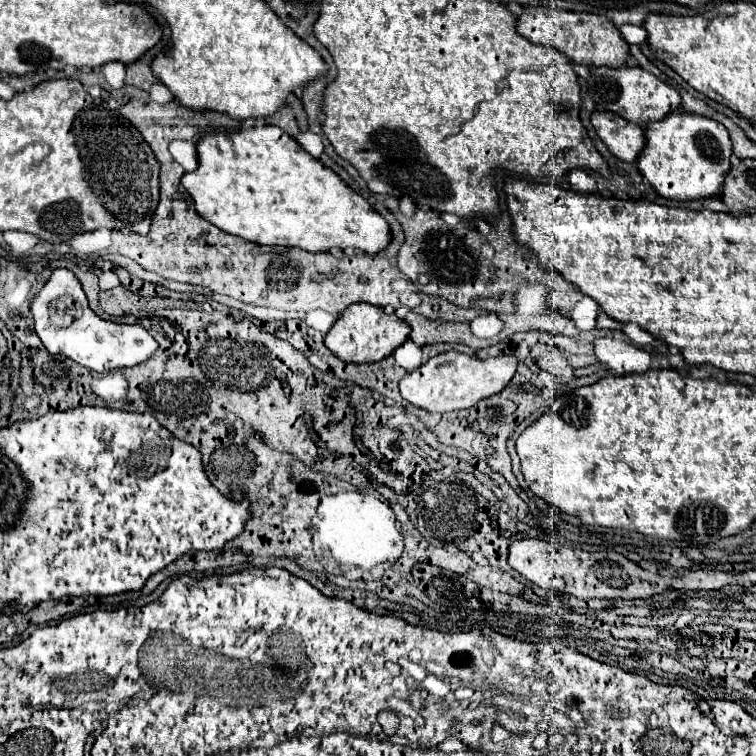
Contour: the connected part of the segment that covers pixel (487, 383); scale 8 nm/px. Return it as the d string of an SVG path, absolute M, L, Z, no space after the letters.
M443 352L439 356L433 356L427 364L417 368L415 372L407 374L399 382L399 390L407 402L429 412L443 414L453 410L465 410L469 406L475 406L481 398L499 394L513 378L515 368L517 368L515 356L497 356L479 360L459 352Z

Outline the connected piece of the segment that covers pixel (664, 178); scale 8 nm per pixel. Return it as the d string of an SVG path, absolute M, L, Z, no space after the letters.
M675 112L661 122L647 124L647 144L637 166L651 186L669 200L703 200L721 196L725 174L731 170L733 146L727 128L711 118L689 112Z

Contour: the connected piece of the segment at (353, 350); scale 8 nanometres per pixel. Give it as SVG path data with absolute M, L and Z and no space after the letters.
M351 304L325 336L325 346L343 362L379 362L409 338L409 324L373 304Z

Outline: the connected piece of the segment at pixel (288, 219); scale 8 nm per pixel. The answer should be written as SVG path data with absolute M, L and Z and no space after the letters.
M255 126L239 132L207 132L199 144L199 168L183 176L183 186L195 200L197 214L227 234L267 246L297 246L307 252L331 252L331 248L355 248L369 256L391 242L387 220L349 188L331 168L307 154L277 126Z

